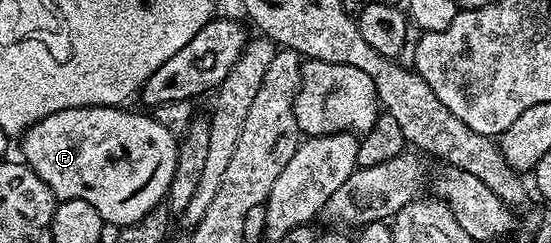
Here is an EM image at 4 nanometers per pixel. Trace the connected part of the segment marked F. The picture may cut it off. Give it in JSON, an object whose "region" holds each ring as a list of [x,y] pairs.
{"region":[[[92,106],[69,108],[48,114],[33,124],[20,137],[21,159],[46,183],[48,190],[59,200],[92,202],[100,210],[107,225],[129,226],[135,224],[148,210],[159,207],[166,199],[178,157],[178,140],[153,115],[141,116],[138,112],[125,112],[122,106]]]}

